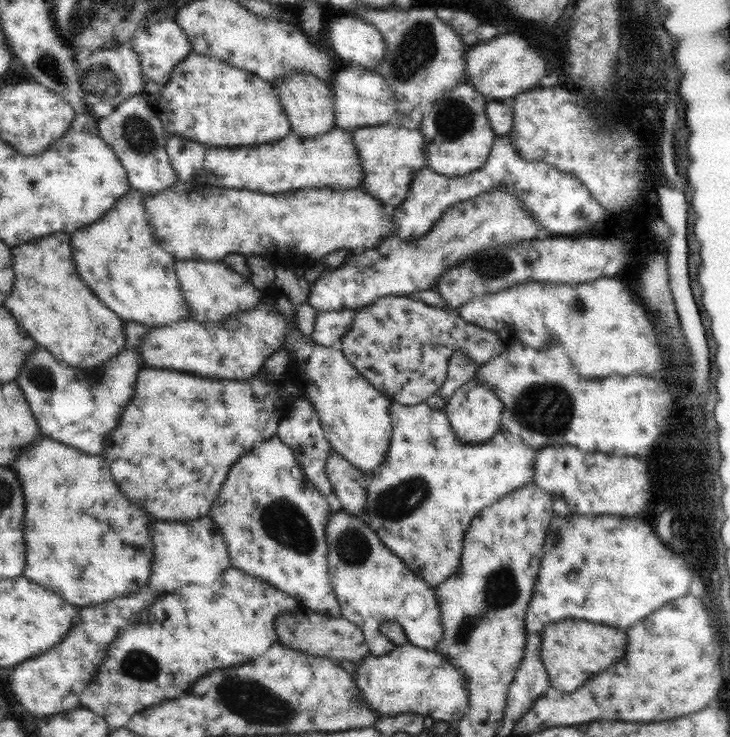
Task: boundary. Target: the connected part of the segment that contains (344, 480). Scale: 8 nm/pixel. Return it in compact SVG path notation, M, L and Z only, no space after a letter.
M334 452L328 457L326 474L340 501L341 511L354 517L363 517L368 476L342 458L341 454Z

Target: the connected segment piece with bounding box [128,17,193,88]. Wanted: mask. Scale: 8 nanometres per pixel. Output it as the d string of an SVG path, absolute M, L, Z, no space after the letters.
M163 18L160 22L152 22L142 25L135 30L134 37L128 42L138 54L145 82L154 81L163 88L169 81L172 69L188 56L192 50L192 43L184 34L182 27L172 18Z

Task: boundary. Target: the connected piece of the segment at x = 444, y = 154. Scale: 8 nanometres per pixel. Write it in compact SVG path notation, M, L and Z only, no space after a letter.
M467 80L452 87L421 120L419 131L427 142L427 167L447 177L463 176L480 169L488 160L495 134L485 106L489 101Z

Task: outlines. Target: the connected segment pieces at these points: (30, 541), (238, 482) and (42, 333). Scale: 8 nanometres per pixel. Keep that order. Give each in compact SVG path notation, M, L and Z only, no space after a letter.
M42 435L26 446L10 467L22 486L26 521L34 524L33 530L23 529L26 545L23 575L30 582L55 592L76 608L129 596L147 585L155 556L149 533L154 520L140 510L140 505L125 497L104 456L86 454Z
M275 434L272 438L265 440L264 442L256 443L246 454L242 455L231 466L226 480L222 483L219 495L213 502L212 508L210 508L208 517L217 524L219 531L224 537L232 567L237 568L250 576L255 576L256 578L261 578L262 580L269 582L278 590L285 592L288 596L299 601L299 604L303 609L320 612L320 614L323 614L326 617L338 618L341 616L339 602L335 597L331 580L328 578L326 529L327 519L330 517L330 514L332 513L328 501L326 501L326 499L319 493L319 490L307 480L303 470L296 460L293 450L287 444L284 444Z
M49 232L48 236L10 250L16 280L4 306L38 346L49 350L60 364L86 370L92 370L122 352L127 344L126 321L104 307L90 288L80 282L72 262L68 233Z

